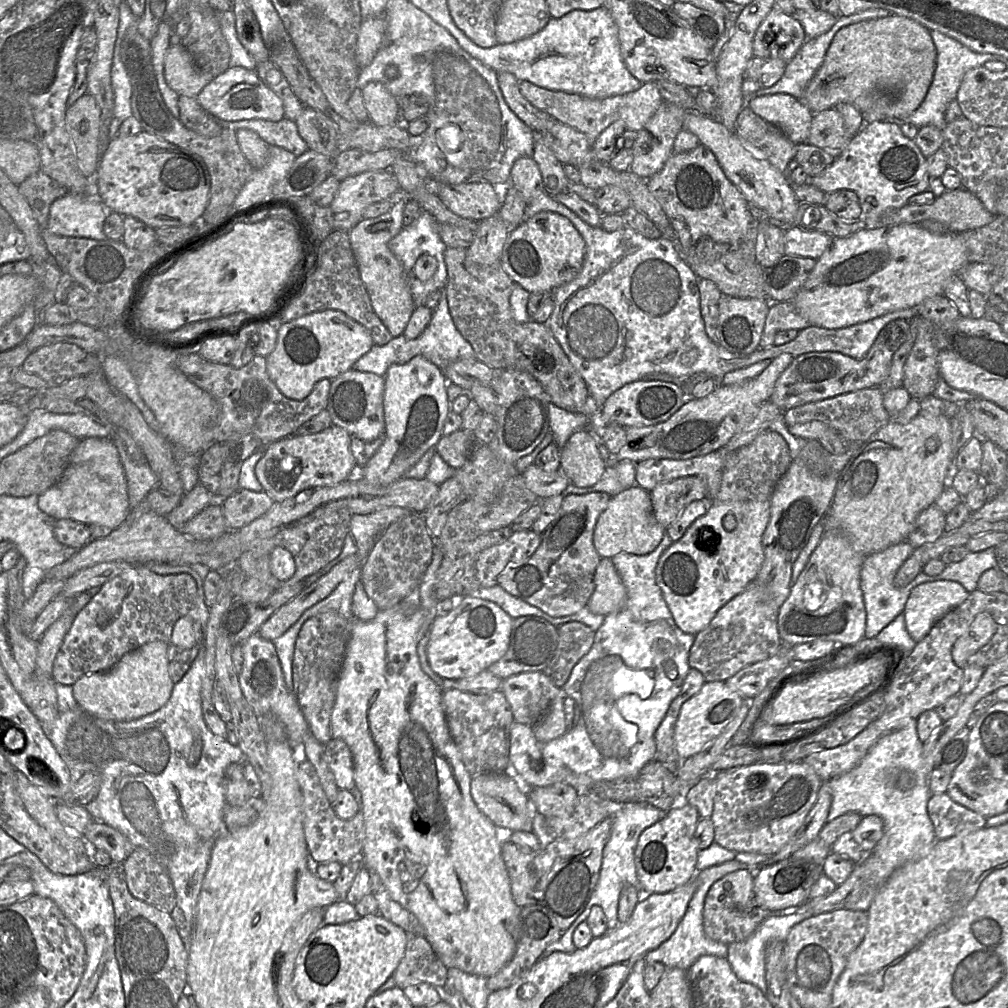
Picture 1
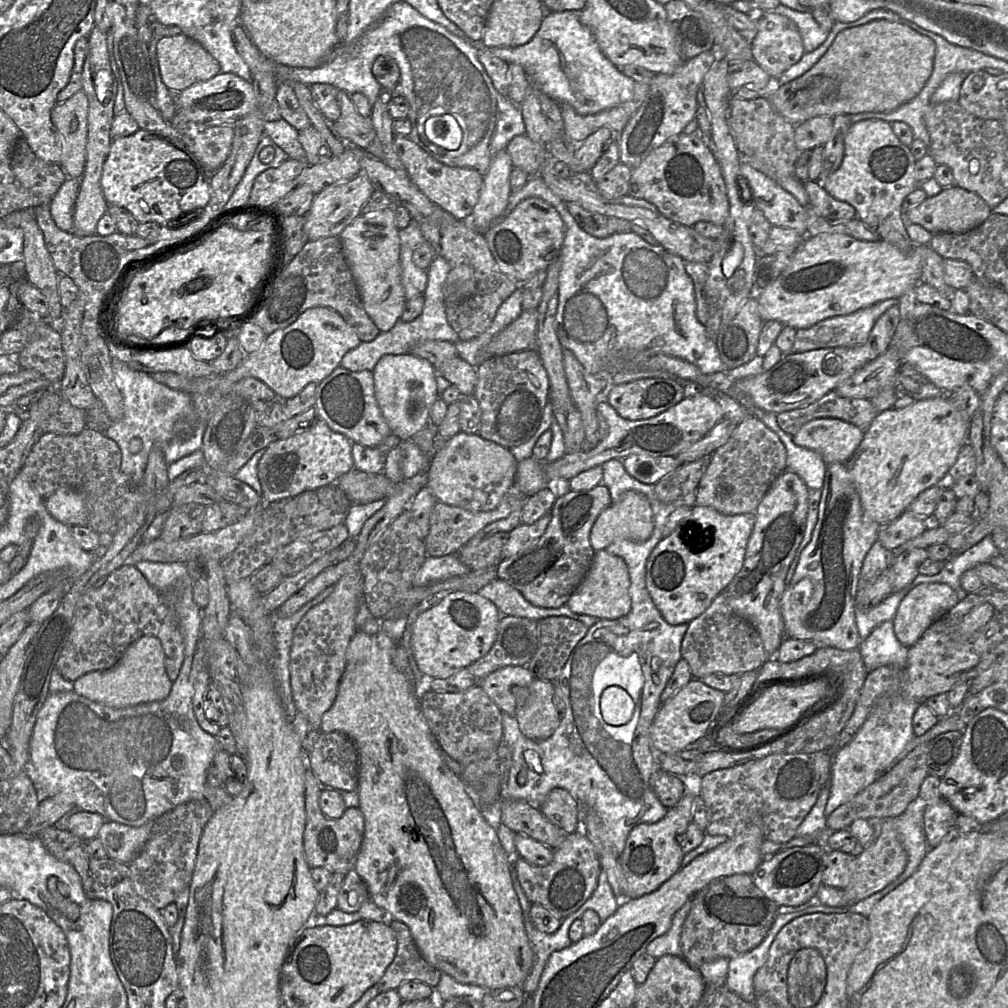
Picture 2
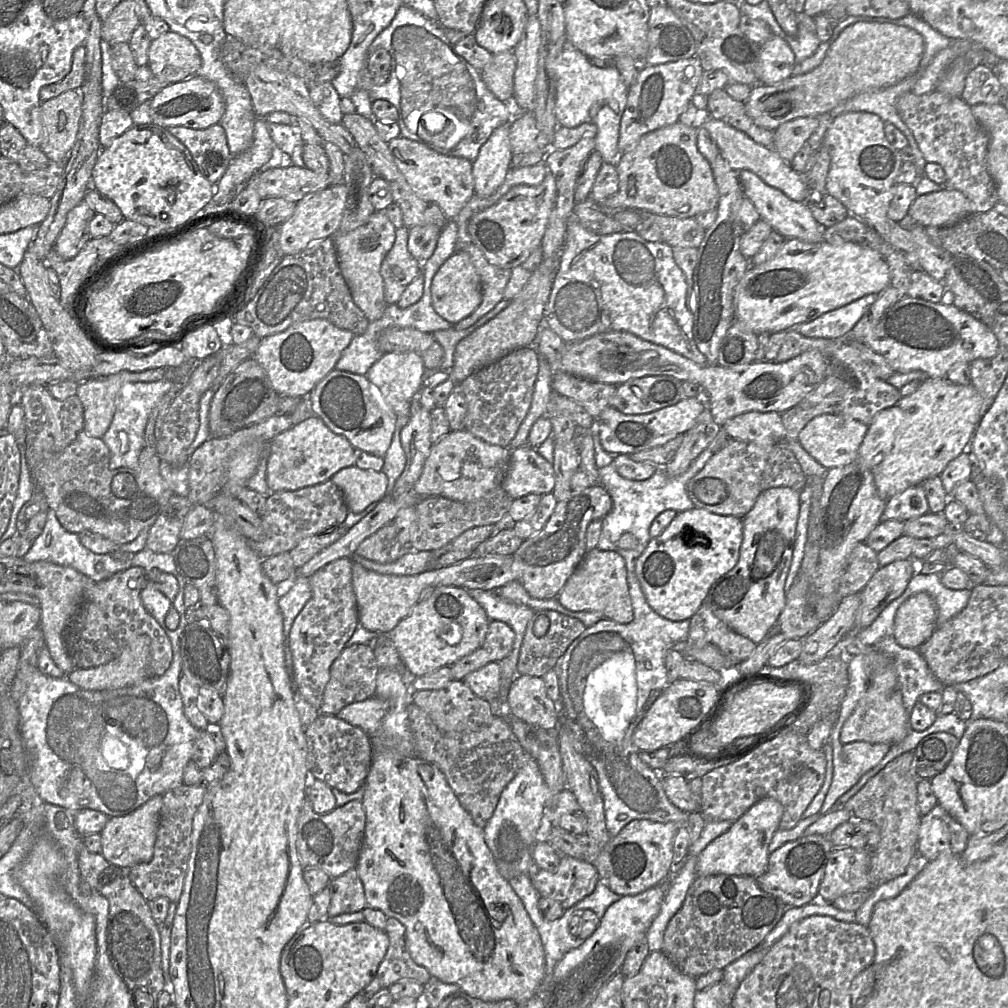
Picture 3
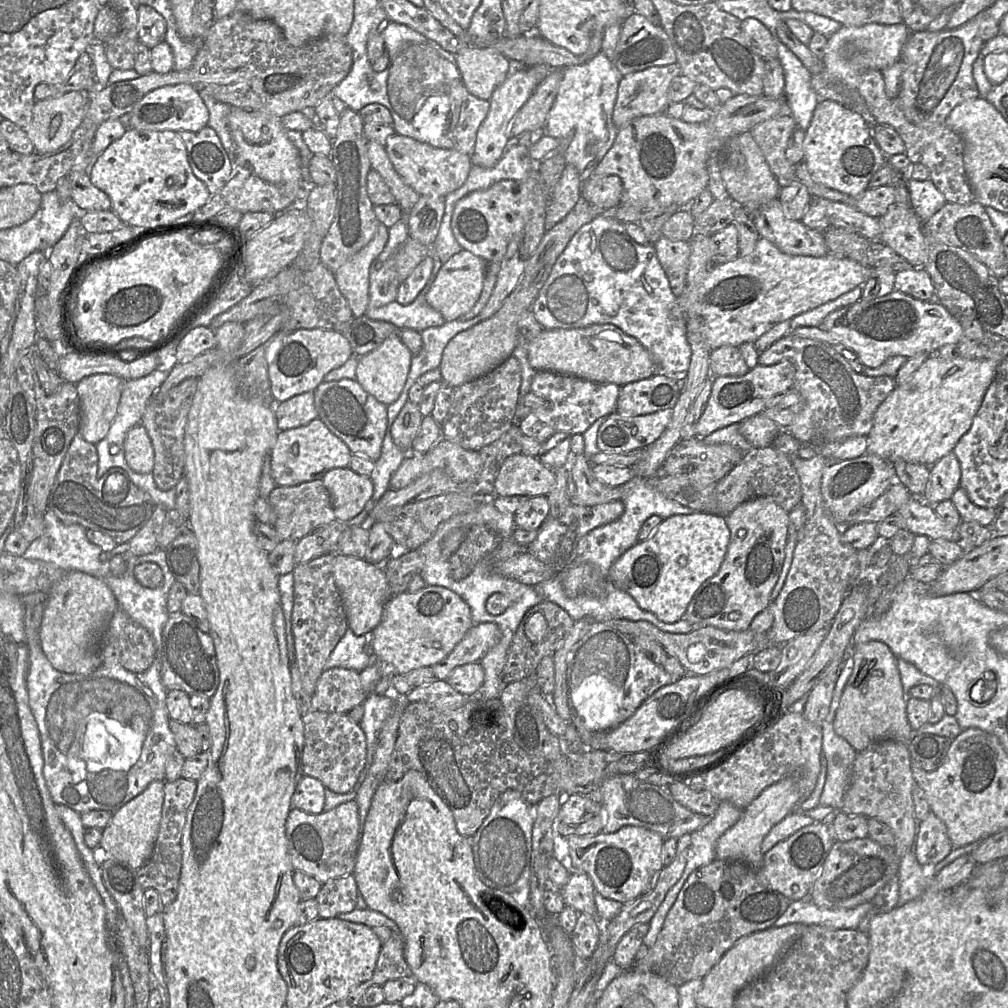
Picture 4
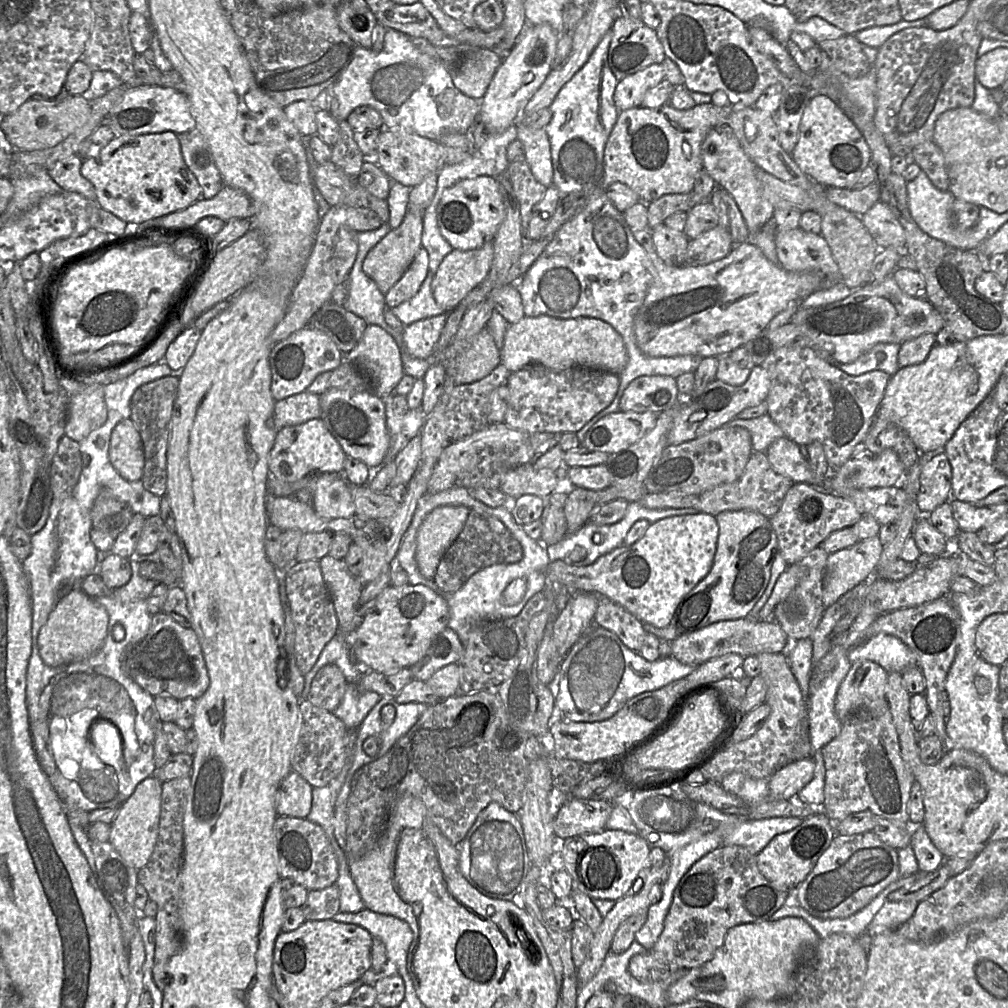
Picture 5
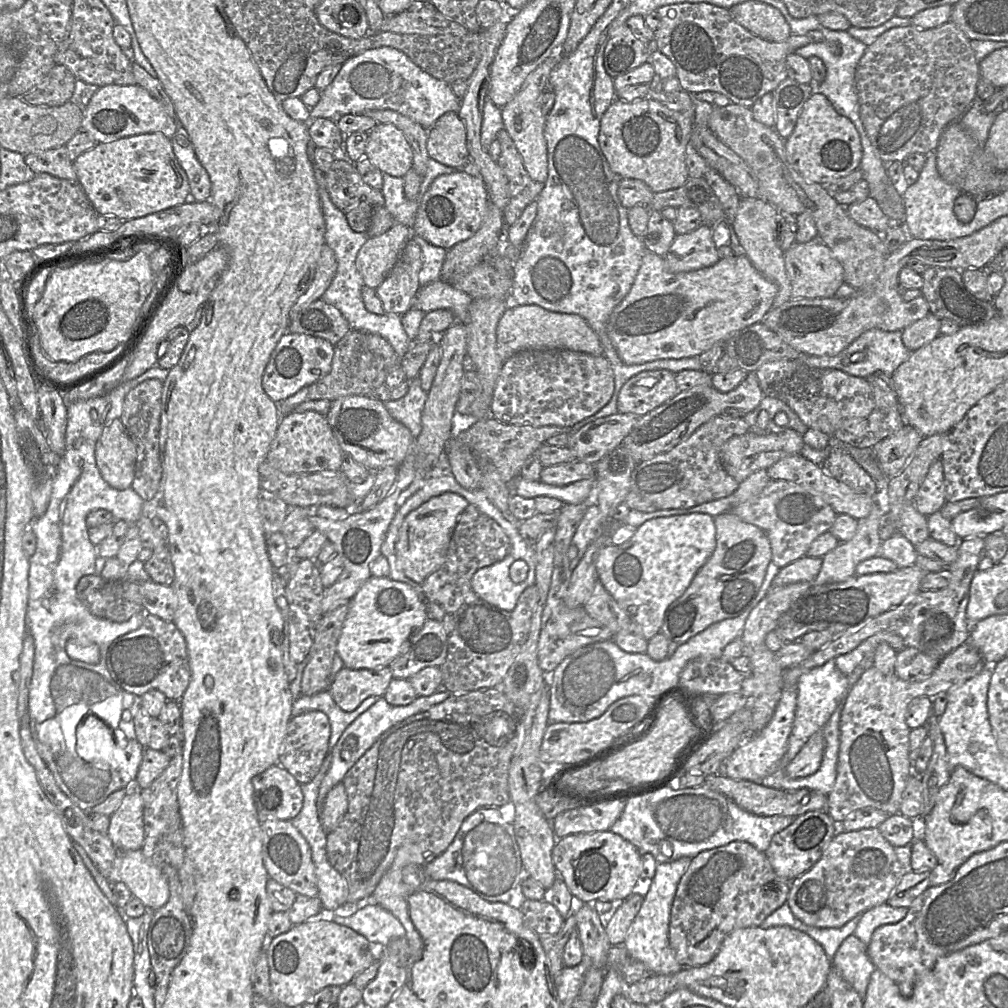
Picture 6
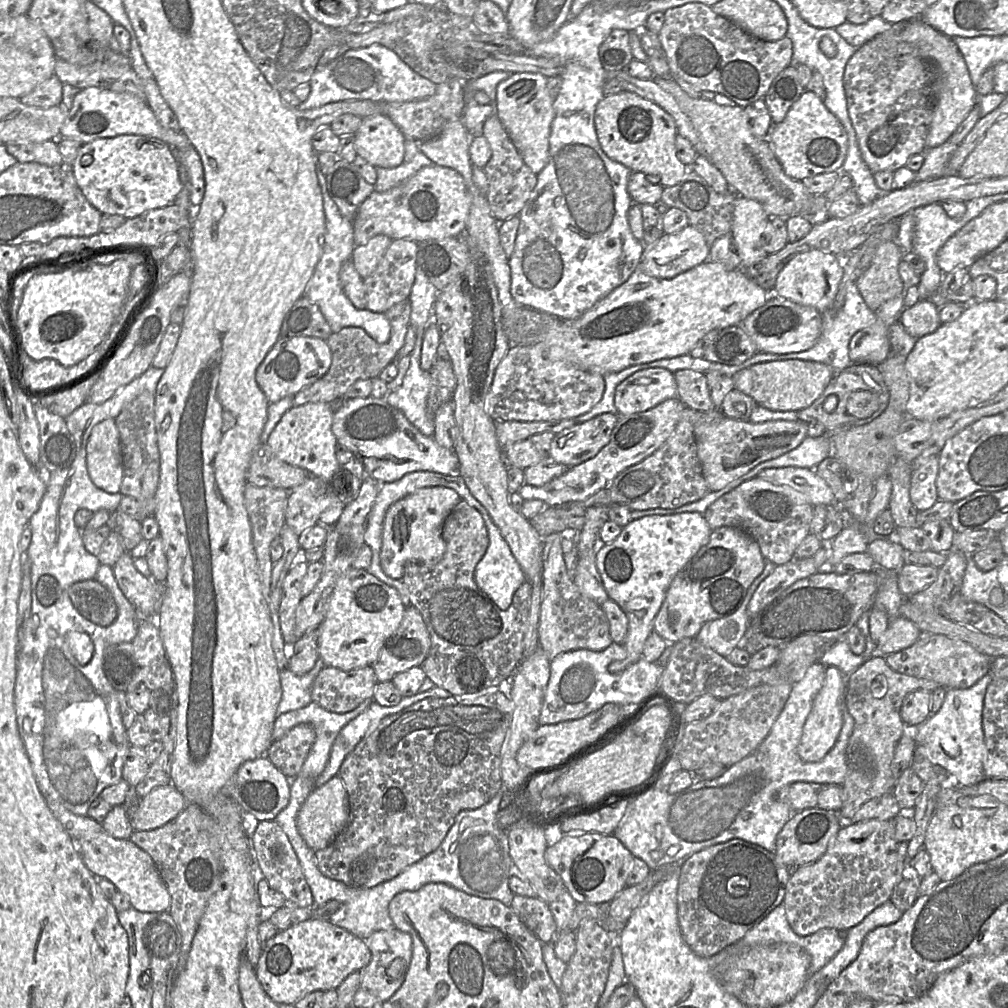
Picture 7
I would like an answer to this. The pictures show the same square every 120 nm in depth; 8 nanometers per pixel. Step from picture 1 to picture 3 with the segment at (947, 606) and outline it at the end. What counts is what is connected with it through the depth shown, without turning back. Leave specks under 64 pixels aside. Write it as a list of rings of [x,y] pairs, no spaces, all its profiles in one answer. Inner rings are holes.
[[[921,592],[909,597],[897,610],[893,636],[900,646],[919,649],[936,627],[936,603],[929,594]]]

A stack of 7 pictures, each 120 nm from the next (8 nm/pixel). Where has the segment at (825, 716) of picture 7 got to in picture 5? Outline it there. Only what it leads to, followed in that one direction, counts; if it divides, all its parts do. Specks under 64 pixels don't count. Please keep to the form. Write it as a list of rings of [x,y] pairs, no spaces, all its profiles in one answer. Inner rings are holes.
[[[813,758],[791,762],[769,778],[769,793],[772,798],[789,800],[795,798],[814,776]]]

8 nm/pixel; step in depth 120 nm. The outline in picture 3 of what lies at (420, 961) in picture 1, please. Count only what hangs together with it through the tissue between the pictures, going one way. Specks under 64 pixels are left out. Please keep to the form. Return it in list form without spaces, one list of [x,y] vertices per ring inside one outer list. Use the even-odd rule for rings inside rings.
[[[387,919],[386,931],[389,947],[379,965],[375,978],[358,995],[369,1000],[382,989],[388,989],[400,980],[411,980],[425,985],[431,975],[411,958],[405,942],[406,929],[398,920]]]

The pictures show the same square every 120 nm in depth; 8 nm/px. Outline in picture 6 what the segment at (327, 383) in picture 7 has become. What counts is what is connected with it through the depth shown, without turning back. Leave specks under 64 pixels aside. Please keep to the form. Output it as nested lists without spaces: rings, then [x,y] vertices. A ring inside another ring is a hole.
[[[351,330],[334,345],[332,368],[327,375],[309,386],[307,399],[334,401],[349,395],[371,394],[385,383],[388,372],[383,359],[368,348],[366,333]]]

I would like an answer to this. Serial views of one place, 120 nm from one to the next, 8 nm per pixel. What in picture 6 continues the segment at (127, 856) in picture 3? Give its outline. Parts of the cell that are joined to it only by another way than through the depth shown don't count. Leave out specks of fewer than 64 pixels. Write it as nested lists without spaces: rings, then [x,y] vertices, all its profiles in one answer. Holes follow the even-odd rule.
[[[137,787],[128,789],[119,808],[110,816],[108,836],[118,851],[140,850],[144,846],[144,801]]]

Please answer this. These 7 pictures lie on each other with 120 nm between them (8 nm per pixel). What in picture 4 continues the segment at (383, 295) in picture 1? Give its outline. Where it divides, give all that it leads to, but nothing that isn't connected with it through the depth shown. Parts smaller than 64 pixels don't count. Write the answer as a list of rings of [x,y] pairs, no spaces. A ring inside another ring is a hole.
[[[380,223],[372,240],[349,258],[335,273],[336,282],[354,317],[365,315],[369,305],[369,275],[373,262],[383,251],[389,228]]]

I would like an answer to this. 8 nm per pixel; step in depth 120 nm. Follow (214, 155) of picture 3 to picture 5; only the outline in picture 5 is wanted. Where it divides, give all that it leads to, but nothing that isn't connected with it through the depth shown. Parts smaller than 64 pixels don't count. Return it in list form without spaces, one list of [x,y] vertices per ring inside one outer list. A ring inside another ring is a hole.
[[[199,129],[177,135],[183,159],[202,189],[202,198],[214,197],[224,186],[209,144]]]

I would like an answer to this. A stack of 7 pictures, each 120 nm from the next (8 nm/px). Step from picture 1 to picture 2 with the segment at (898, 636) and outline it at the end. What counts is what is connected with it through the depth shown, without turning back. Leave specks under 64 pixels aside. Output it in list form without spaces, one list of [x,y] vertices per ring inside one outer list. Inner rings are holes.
[[[892,620],[876,627],[858,647],[868,673],[883,666],[893,667],[903,673],[909,648],[896,638]]]

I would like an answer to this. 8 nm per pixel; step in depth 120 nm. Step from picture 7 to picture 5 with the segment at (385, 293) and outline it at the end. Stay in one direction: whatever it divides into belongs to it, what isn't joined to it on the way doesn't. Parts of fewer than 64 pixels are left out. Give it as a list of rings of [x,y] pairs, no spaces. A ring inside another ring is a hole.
[[[421,247],[403,276],[385,294],[387,308],[399,306],[412,298],[420,289],[429,272],[429,256],[425,248]]]

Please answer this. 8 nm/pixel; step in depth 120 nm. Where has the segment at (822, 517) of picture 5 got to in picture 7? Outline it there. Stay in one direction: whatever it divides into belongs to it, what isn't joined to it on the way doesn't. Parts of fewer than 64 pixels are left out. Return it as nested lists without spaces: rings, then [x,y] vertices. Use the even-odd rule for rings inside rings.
[[[754,478],[721,496],[703,515],[712,531],[734,527],[747,532],[758,543],[766,561],[779,566],[794,558],[796,549],[810,534],[813,506],[790,487]]]

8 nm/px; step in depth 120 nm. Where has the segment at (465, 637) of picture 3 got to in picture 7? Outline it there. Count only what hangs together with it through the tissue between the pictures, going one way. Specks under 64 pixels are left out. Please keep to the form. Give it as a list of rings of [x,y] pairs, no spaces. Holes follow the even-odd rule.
[[[353,566],[348,568],[334,588],[324,620],[316,628],[319,658],[326,666],[339,668],[343,671],[373,665],[386,640],[399,627],[403,612],[404,604],[397,590],[366,570]]]

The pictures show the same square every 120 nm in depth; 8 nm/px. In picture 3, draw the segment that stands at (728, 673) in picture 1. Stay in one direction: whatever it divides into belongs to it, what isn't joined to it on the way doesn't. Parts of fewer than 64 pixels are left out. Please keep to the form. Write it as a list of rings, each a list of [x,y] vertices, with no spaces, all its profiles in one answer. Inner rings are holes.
[[[703,605],[690,618],[687,642],[698,648],[707,644],[717,646],[723,654],[732,660],[733,666],[738,666],[747,660],[756,648],[754,642],[730,629],[725,623],[718,619],[707,606]]]

